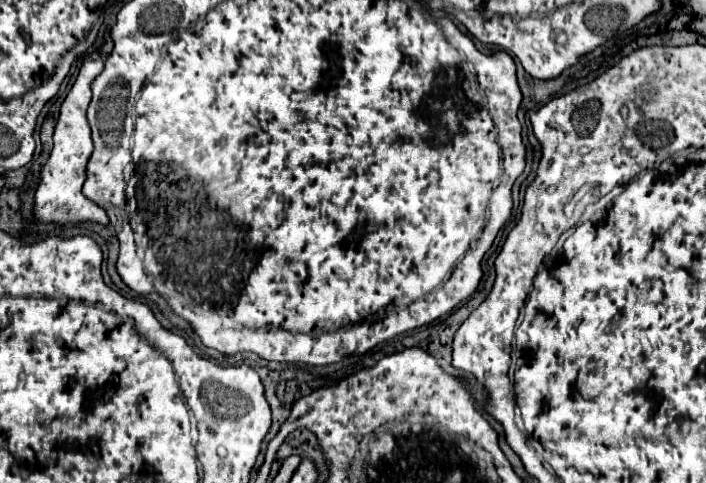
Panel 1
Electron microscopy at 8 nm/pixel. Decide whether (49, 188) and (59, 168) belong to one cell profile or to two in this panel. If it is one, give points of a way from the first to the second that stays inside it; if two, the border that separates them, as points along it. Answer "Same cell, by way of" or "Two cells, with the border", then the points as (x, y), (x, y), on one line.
Same cell, by way of (57, 178)

